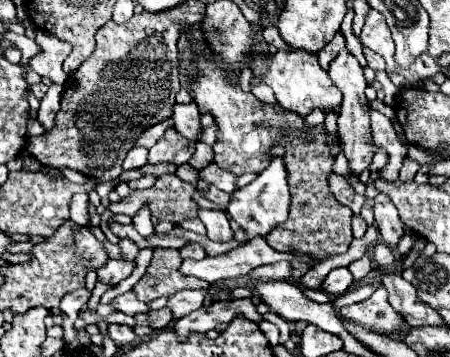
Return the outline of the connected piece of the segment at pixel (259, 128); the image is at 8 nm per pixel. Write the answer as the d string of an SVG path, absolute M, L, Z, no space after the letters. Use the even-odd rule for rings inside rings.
M197 56L195 60L199 60L199 76L193 80L195 102L201 112L211 112L219 124L217 146L213 146L217 166L233 172L235 176L263 172L271 160L269 146L287 146L283 160L287 164L291 188L289 218L265 236L267 244L277 252L295 252L317 260L345 254L353 240L353 212L341 206L327 186L327 174L331 174L333 160L339 152L339 148L333 148L333 144L339 144L337 138L329 138L323 124L307 128L299 114L287 112L279 108L279 104L263 104L253 94L245 94L239 86L229 84L225 80L225 72L209 56Z

